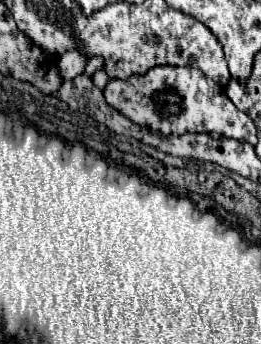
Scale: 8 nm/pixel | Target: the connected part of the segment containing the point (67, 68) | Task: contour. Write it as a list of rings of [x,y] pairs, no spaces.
[[[72,49],[64,55],[60,55],[58,59],[58,69],[62,73],[64,79],[74,79],[76,75],[84,73],[84,67],[86,67],[86,55],[82,55],[78,49]]]

